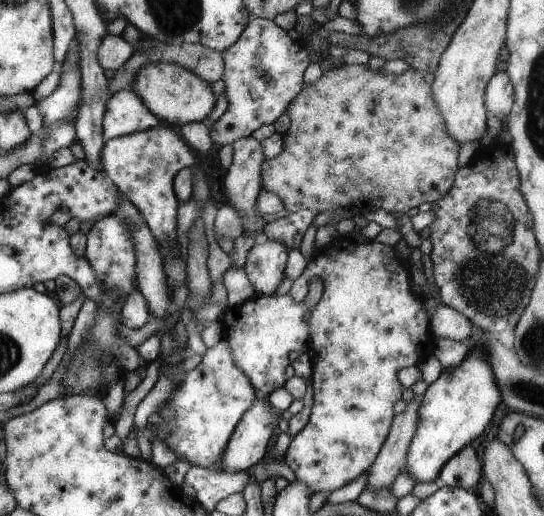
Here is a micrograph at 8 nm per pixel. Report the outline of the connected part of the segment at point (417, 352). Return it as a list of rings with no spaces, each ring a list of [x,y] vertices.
[[[346,237],[336,239],[330,245],[320,250],[318,254],[315,254],[312,259],[308,260],[308,264],[304,267],[302,274],[292,281],[287,293],[296,302],[300,302],[306,296],[309,284],[314,280],[320,281],[322,287],[319,301],[312,307],[307,320],[309,342],[306,352],[309,354],[311,362],[314,363],[310,378],[313,392],[313,405],[311,406],[311,413],[309,414],[306,425],[290,439],[289,445],[283,454],[284,462],[292,469],[295,478],[305,482],[310,487],[312,494],[318,491],[328,492],[336,490],[343,484],[346,484],[346,482],[350,482],[350,480],[356,478],[361,472],[368,470],[386,438],[392,417],[395,413],[392,405],[402,394],[403,387],[396,379],[396,372],[406,366],[418,365],[428,354],[433,352],[432,346],[434,344],[422,299],[412,294],[407,264],[404,264],[398,258],[393,247],[380,244],[374,240],[357,243]]]

